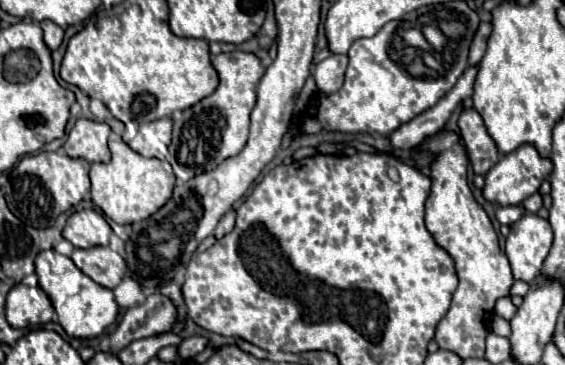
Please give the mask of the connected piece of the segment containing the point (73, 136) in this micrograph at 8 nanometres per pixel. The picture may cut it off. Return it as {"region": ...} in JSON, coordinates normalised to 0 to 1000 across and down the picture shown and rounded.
{"region":[[[138,326],[127,359],[117,375],[113,414],[120,430],[142,430],[156,447],[191,447],[195,441],[195,408],[191,408],[191,375],[198,353],[188,337],[159,332],[159,326]]]}

